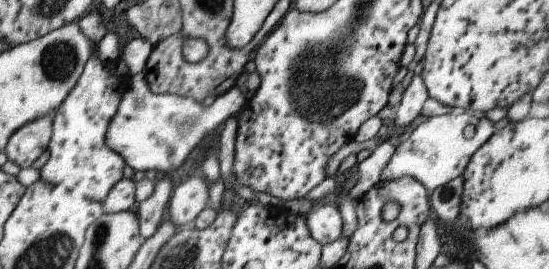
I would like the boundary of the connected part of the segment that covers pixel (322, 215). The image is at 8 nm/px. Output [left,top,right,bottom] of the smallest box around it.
[303,205,342,245]

